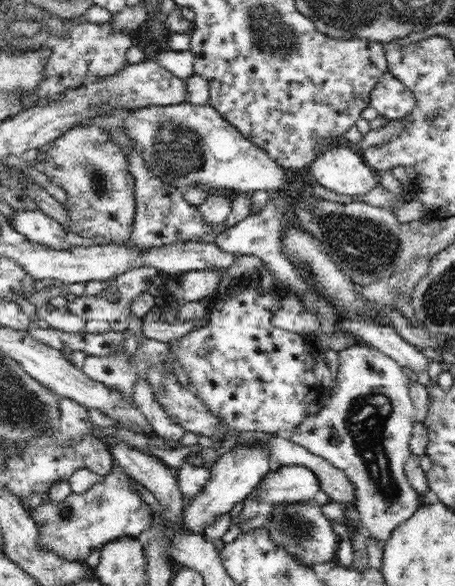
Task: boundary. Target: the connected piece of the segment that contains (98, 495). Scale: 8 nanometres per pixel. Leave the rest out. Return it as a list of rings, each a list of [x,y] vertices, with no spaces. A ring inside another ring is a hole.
[[[114,460],[112,471],[106,474],[104,477],[96,481],[90,489],[86,490],[86,493],[74,493],[62,501],[52,501],[52,503],[40,504],[40,507],[33,511],[33,508],[29,507],[29,512],[32,512],[32,520],[36,523],[39,530],[39,544],[38,548],[44,546],[54,551],[54,554],[68,559],[70,561],[83,562],[88,557],[91,549],[105,548],[106,543],[114,543],[116,539],[122,539],[122,537],[137,538],[144,531],[150,528],[152,519],[152,512],[148,501],[142,499],[138,490],[132,488],[132,478],[124,472],[122,467]]]

